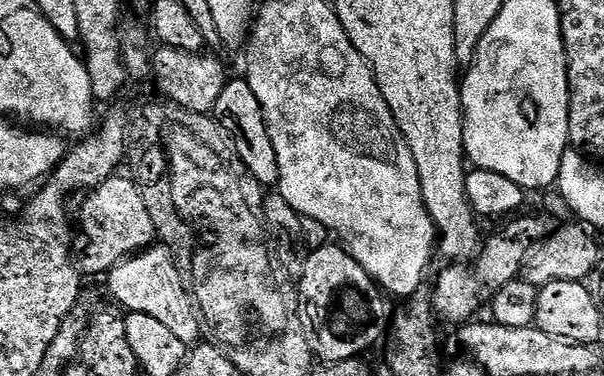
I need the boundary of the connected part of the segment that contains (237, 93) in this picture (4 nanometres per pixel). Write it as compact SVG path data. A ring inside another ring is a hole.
M230 78L226 82L223 93L219 93L219 101L215 101L211 115L227 133L235 153L241 158L243 165L247 165L251 177L255 177L255 181L261 184L262 188L273 189L277 187L279 177L279 161L275 157L275 145L271 145L271 133L263 117L263 105L259 105L259 97L255 97L248 78L240 78Z

